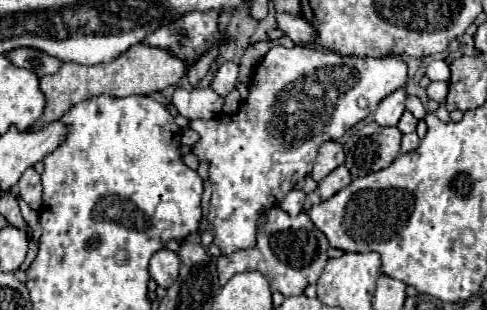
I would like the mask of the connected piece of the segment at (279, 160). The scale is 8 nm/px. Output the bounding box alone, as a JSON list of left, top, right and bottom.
[190,46,408,254]

